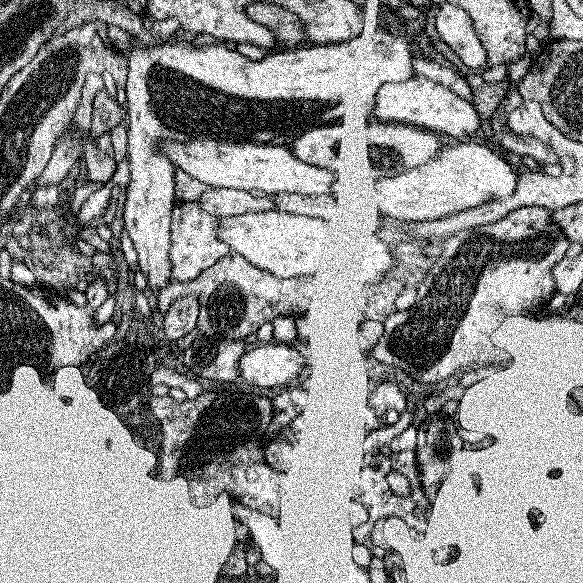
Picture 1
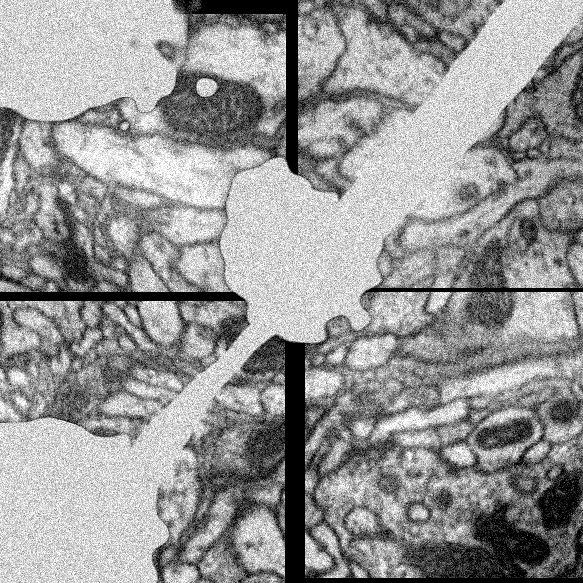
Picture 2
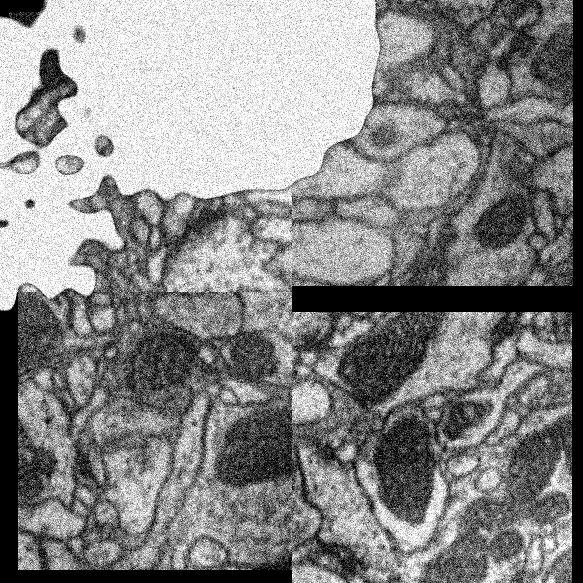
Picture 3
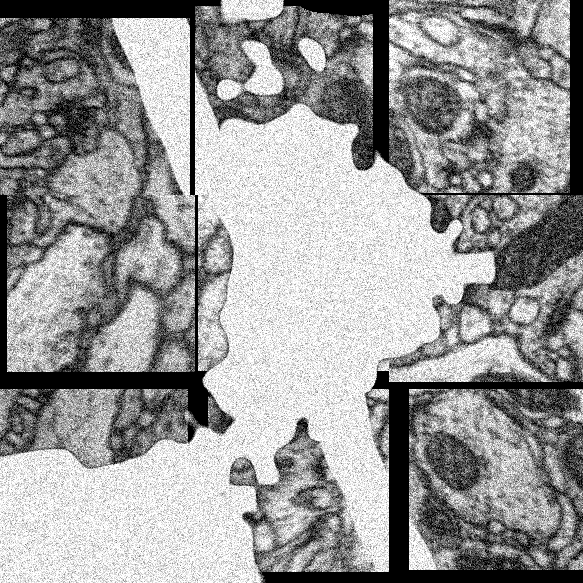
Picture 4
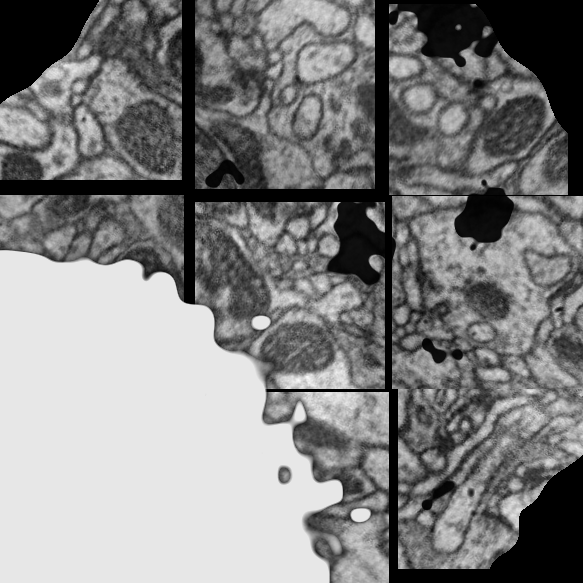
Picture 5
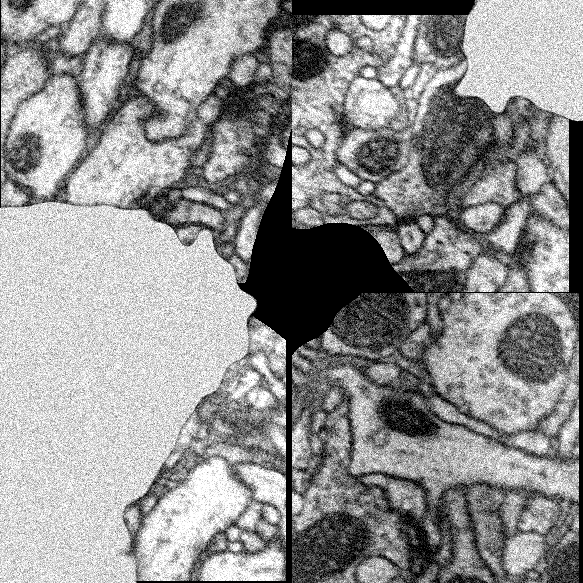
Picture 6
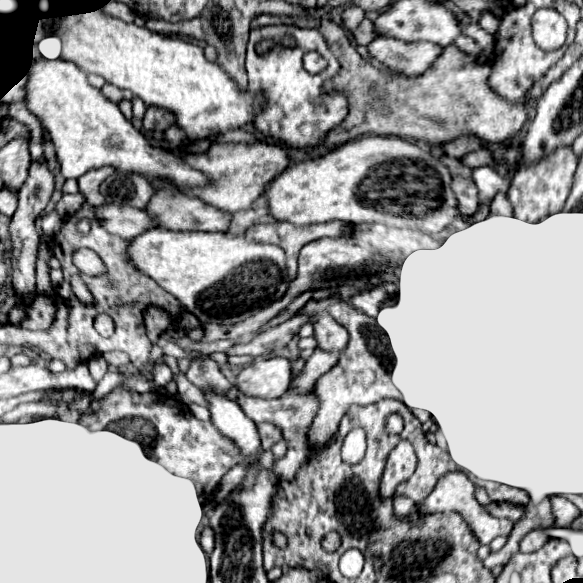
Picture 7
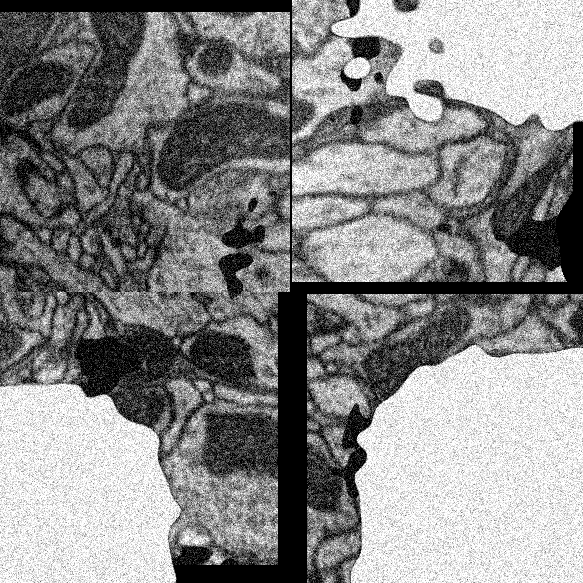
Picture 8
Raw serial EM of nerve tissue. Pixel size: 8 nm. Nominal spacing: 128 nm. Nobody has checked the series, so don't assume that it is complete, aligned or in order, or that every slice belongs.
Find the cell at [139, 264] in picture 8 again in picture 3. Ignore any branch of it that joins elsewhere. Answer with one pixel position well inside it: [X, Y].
[140, 281]

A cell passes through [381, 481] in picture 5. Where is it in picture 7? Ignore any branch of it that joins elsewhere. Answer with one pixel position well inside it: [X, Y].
[125, 222]

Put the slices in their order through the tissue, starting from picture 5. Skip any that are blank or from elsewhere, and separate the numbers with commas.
5, 7, 4, 6, 2, 1, 3, 8

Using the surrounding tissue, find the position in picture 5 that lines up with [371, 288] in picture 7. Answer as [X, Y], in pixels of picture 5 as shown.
[236, 242]

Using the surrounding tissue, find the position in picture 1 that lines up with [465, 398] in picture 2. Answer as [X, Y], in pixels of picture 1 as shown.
[441, 388]

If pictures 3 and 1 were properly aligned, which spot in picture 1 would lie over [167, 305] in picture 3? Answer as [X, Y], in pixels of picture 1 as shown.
[138, 310]

